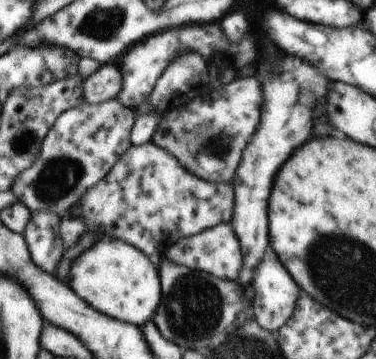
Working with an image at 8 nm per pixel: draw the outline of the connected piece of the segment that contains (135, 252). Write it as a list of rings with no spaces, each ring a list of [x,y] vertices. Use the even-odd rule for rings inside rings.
[[[101,239],[97,243],[93,243],[91,249],[85,249],[71,265],[71,271],[69,271],[69,285],[71,289],[87,303],[91,305],[93,309],[109,315],[109,317],[115,317],[115,319],[121,319],[130,324],[135,324],[140,327],[143,325],[152,315],[155,313],[159,302],[161,301],[161,280],[158,269],[155,269],[156,265],[153,265],[145,253],[141,253],[139,249],[135,249],[133,245],[129,243],[123,243],[119,239]]]

